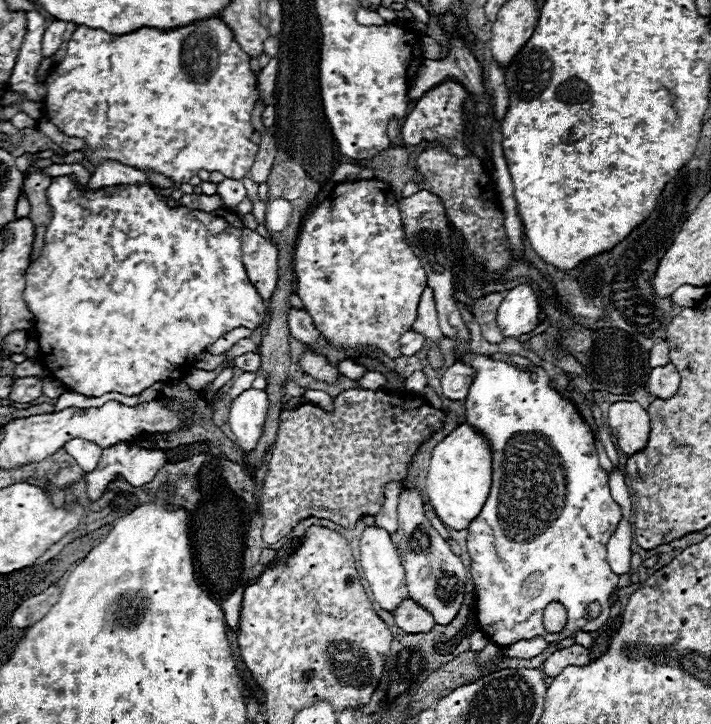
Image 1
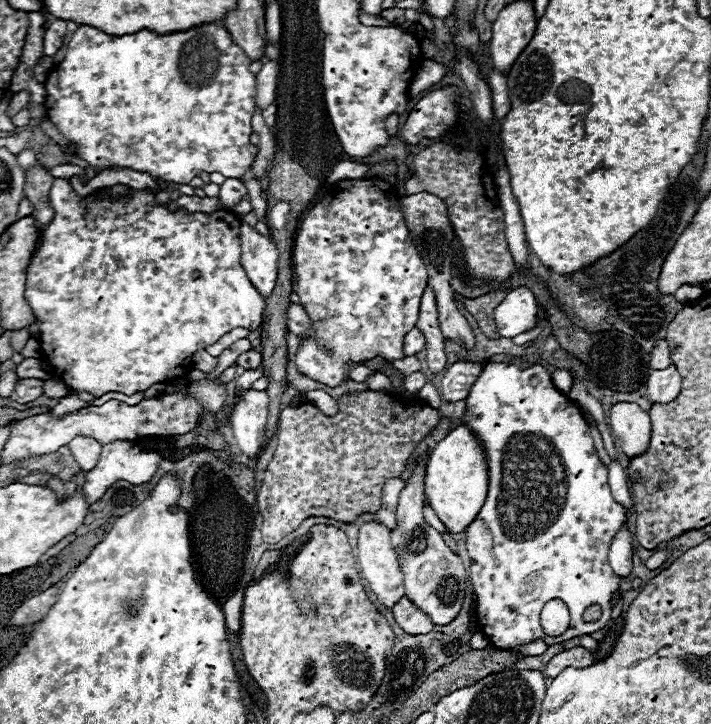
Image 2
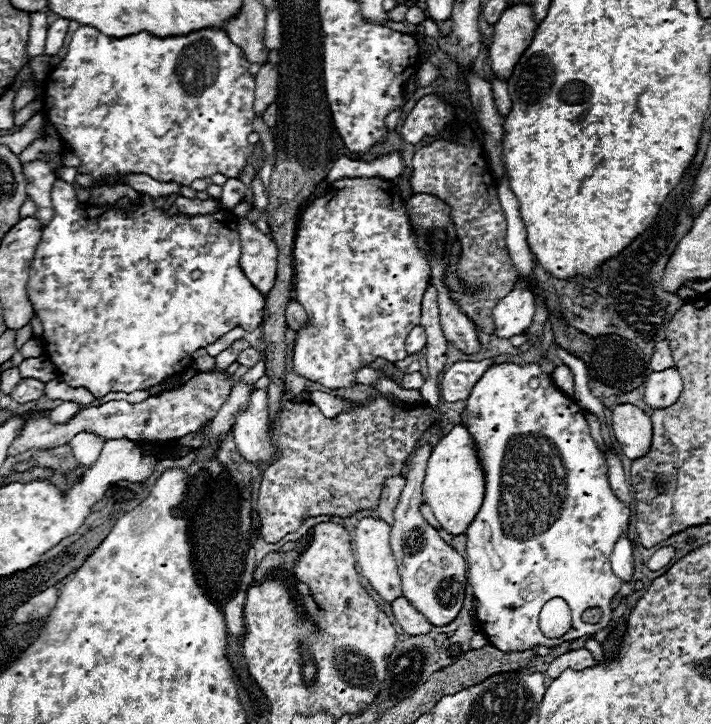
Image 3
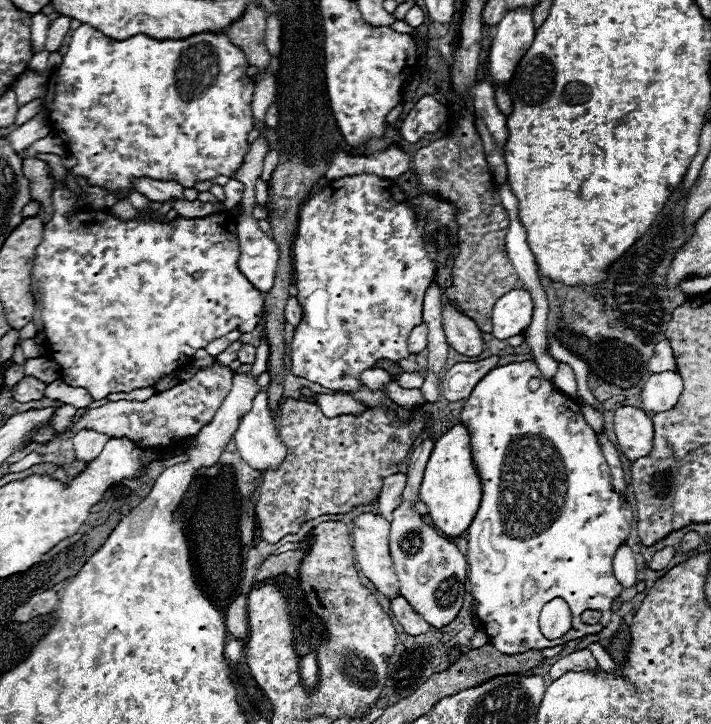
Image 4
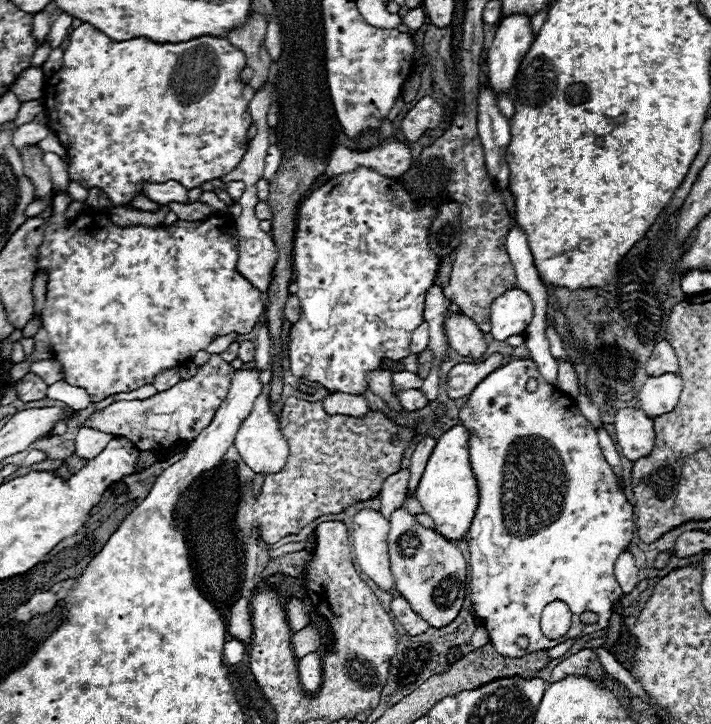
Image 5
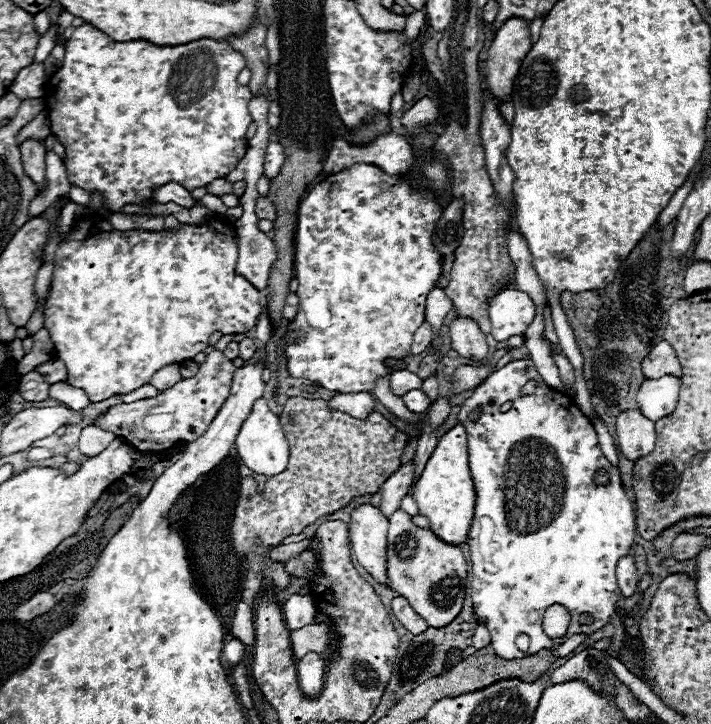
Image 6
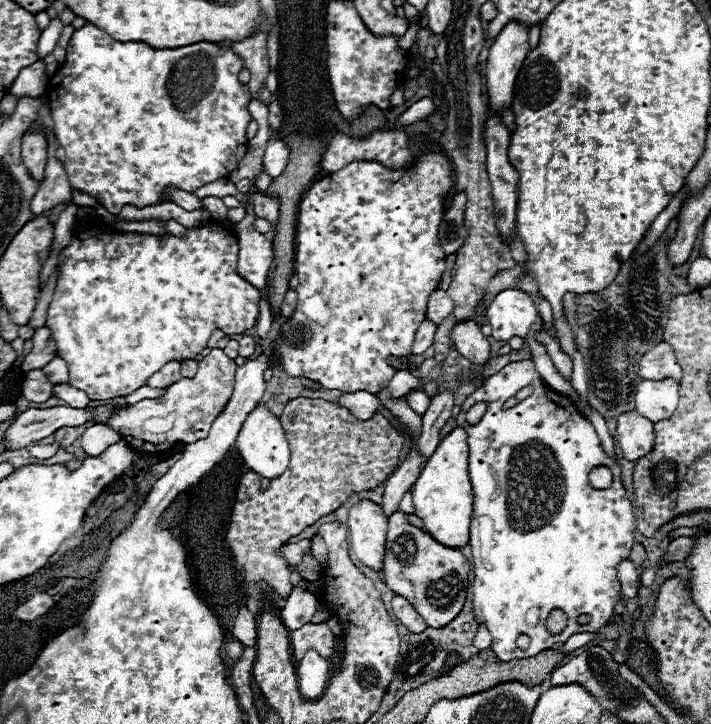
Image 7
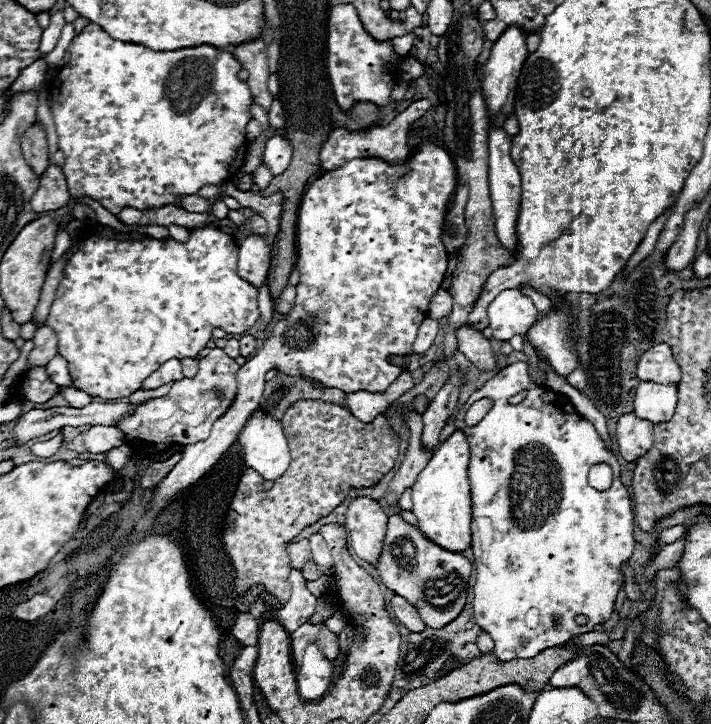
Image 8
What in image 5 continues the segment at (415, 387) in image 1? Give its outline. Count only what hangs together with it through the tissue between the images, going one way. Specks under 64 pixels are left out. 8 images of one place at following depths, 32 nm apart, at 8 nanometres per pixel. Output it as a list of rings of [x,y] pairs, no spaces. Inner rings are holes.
[[[396,372],[392,374],[392,386],[396,390],[410,390],[410,388],[420,388],[422,386],[422,378],[418,374],[412,374],[412,372]]]

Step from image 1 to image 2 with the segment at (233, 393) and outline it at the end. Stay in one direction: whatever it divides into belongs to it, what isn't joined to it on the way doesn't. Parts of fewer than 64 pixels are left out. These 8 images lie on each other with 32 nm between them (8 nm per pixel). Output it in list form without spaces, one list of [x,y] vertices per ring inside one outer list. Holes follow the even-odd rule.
[[[262,364],[254,370],[246,370],[238,380],[236,380],[236,388],[250,388],[258,378],[262,376]]]

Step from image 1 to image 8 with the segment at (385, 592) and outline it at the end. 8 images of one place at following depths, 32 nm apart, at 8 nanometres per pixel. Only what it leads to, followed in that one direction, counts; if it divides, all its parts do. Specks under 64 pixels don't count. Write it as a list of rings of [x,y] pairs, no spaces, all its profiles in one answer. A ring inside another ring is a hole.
[[[358,496],[350,502],[346,512],[346,534],[358,558],[376,566],[382,552],[386,524],[388,514],[380,502],[368,496]]]

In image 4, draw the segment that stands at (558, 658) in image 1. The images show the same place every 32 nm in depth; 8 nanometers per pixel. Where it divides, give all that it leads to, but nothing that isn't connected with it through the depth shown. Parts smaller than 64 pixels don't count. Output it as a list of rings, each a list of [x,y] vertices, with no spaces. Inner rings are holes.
[[[578,650],[570,656],[562,656],[552,668],[550,668],[550,676],[552,680],[564,676],[568,670],[572,672],[584,672],[584,670],[596,670],[598,668],[598,662],[596,658],[592,656],[590,650]]]

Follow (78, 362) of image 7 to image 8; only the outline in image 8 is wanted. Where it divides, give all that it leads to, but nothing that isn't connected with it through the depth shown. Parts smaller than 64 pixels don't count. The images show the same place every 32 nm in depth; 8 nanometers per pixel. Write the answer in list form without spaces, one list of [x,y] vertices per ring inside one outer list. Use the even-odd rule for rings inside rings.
[[[202,228],[202,230],[190,232],[190,240],[186,244],[180,244],[176,240],[154,240],[154,238],[148,238],[142,242],[130,242],[130,240],[118,242],[118,240],[104,240],[104,238],[96,238],[96,236],[84,236],[84,244],[78,248],[76,254],[70,256],[70,262],[66,264],[64,278],[56,290],[56,298],[54,298],[54,304],[52,304],[48,320],[46,320],[46,324],[58,336],[58,354],[68,362],[74,386],[88,392],[92,398],[98,396],[98,398],[110,400],[110,398],[130,396],[132,392],[136,392],[142,386],[144,378],[148,378],[148,374],[156,372],[168,358],[180,358],[180,360],[196,358],[206,348],[208,340],[212,338],[214,328],[222,328],[228,334],[242,334],[250,326],[254,326],[256,320],[260,318],[260,312],[256,306],[258,290],[238,276],[236,260],[238,260],[238,244],[232,236],[220,232],[220,228]]]

